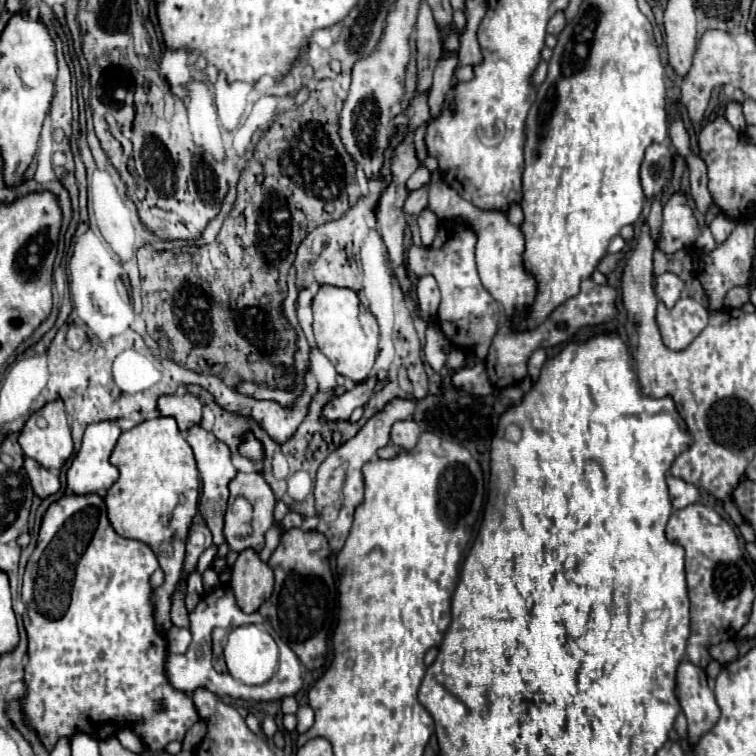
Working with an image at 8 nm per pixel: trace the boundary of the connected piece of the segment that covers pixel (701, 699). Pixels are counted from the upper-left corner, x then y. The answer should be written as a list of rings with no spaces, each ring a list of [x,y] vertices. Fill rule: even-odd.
[[[682,661],[678,665],[676,685],[682,711],[688,717],[688,745],[694,747],[698,739],[716,725],[720,709],[706,683],[706,673],[698,665]]]

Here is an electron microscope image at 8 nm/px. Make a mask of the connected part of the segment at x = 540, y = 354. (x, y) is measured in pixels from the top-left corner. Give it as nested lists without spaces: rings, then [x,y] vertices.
[[[538,349],[538,351],[530,357],[530,361],[528,361],[528,373],[530,373],[530,377],[532,377],[532,383],[536,383],[536,379],[538,379],[538,375],[540,375],[540,369],[542,369],[544,363],[546,363],[546,353],[544,353],[542,349]]]

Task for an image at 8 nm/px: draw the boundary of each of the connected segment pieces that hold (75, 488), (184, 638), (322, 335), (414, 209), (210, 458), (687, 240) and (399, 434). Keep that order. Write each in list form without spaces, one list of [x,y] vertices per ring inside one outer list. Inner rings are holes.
[[[102,421],[102,423],[92,423],[86,427],[84,431],[84,439],[82,439],[82,447],[76,453],[76,457],[72,459],[72,465],[66,471],[66,483],[68,483],[68,491],[74,495],[88,495],[88,493],[98,493],[104,495],[114,481],[118,479],[118,469],[114,465],[110,465],[110,453],[120,437],[120,427],[114,425],[112,421]]]
[[[172,627],[168,631],[168,651],[170,653],[186,653],[188,645],[190,645],[190,631],[182,629],[182,627]]]
[[[320,285],[318,293],[312,299],[312,313],[314,313],[314,337],[318,349],[334,363],[336,371],[354,383],[360,383],[368,377],[376,353],[378,353],[378,323],[376,317],[362,305],[356,291],[346,287],[332,287]]]
[[[430,183],[424,185],[424,187],[420,187],[420,189],[416,189],[416,191],[412,191],[412,193],[408,195],[408,199],[406,199],[406,203],[404,203],[404,211],[406,211],[406,213],[418,215],[418,213],[428,205],[428,187],[430,187]]]
[[[196,425],[190,427],[186,431],[186,441],[194,451],[196,463],[198,463],[198,471],[200,471],[200,479],[202,479],[202,495],[200,495],[200,515],[206,521],[206,525],[210,527],[212,535],[214,535],[214,545],[222,545],[224,543],[224,535],[222,535],[222,527],[224,527],[224,513],[226,513],[226,503],[228,503],[228,483],[234,479],[234,475],[238,473],[230,461],[232,453],[228,449],[226,443],[218,441],[214,437],[214,433],[206,431],[204,427]]]
[[[682,191],[674,193],[664,207],[664,221],[662,221],[662,241],[658,247],[664,253],[674,253],[682,247],[692,247],[694,239],[700,235],[700,225],[694,217],[692,205],[686,201]]]
[[[398,421],[392,427],[390,441],[392,441],[392,445],[396,445],[400,449],[412,449],[418,441],[418,435],[420,435],[420,429],[418,429],[416,421]]]

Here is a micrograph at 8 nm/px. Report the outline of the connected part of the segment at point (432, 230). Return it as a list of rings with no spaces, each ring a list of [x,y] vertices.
[[[426,207],[418,215],[418,229],[420,229],[420,237],[422,237],[424,245],[430,245],[434,241],[436,231],[438,231],[438,223],[440,223],[440,219],[436,217],[436,213],[430,207]]]

